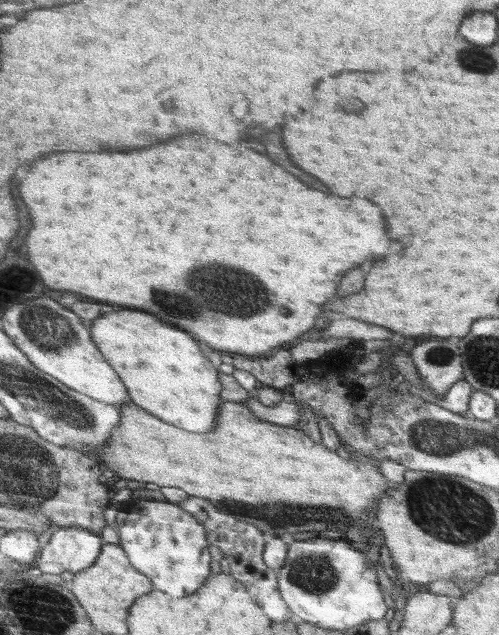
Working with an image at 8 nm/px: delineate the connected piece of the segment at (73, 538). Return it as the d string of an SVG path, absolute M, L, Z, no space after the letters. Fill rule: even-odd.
M58 527L52 535L49 543L44 547L41 557L36 562L36 567L44 573L59 574L63 571L71 571L74 574L90 569L98 563L105 542L101 534L89 531L81 527Z

